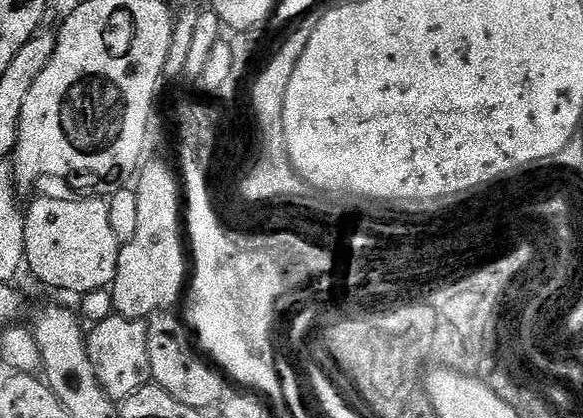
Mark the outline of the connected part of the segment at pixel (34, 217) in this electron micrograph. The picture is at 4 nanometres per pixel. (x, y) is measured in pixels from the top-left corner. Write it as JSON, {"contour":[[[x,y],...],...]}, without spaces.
{"contour":[[[43,196],[26,206],[24,220],[25,264],[43,284],[51,288],[60,288],[63,292],[82,294],[89,290],[110,289],[117,274],[118,256],[121,241],[113,234],[109,226],[107,200],[103,198],[79,198],[83,200],[54,200]]]}

